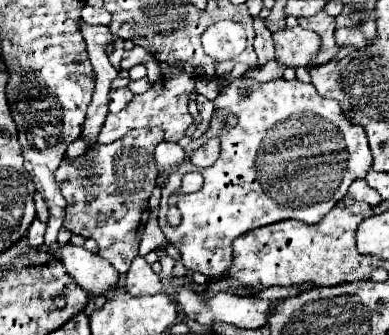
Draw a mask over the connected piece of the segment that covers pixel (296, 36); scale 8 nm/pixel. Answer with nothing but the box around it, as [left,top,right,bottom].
[273,26,321,66]

